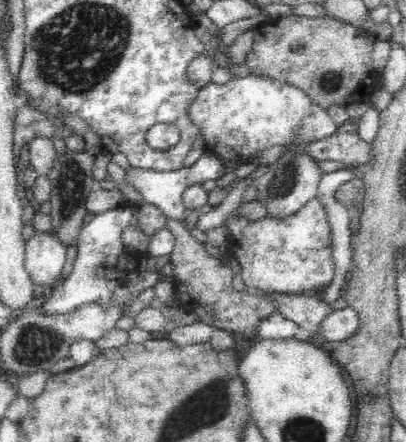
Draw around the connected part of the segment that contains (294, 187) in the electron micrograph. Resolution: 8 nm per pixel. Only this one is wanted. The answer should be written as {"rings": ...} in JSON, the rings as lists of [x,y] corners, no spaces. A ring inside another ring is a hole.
{"rings":[[[296,139],[290,143],[290,151],[269,166],[269,171],[253,184],[258,189],[258,201],[266,205],[270,217],[278,217],[278,222],[298,215],[299,210],[318,195],[323,172],[317,161],[304,152],[308,141]]]}

